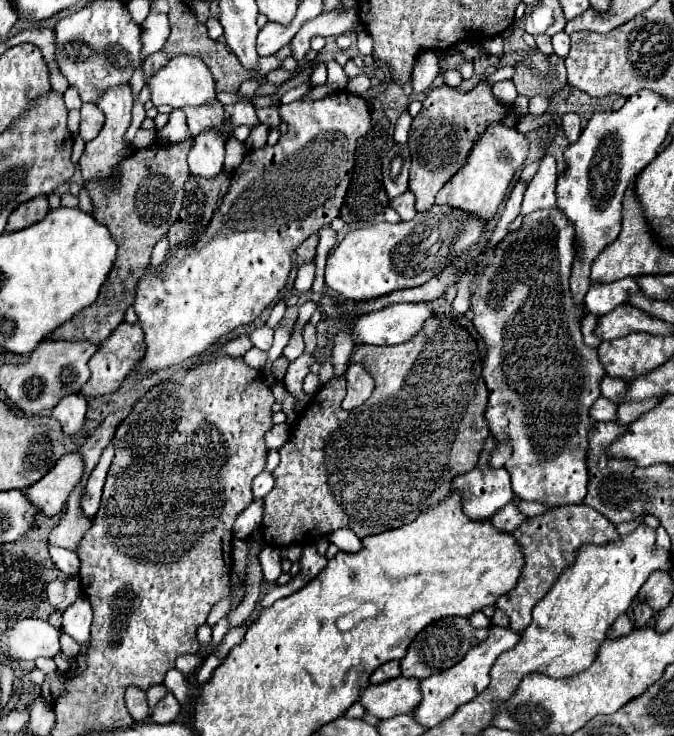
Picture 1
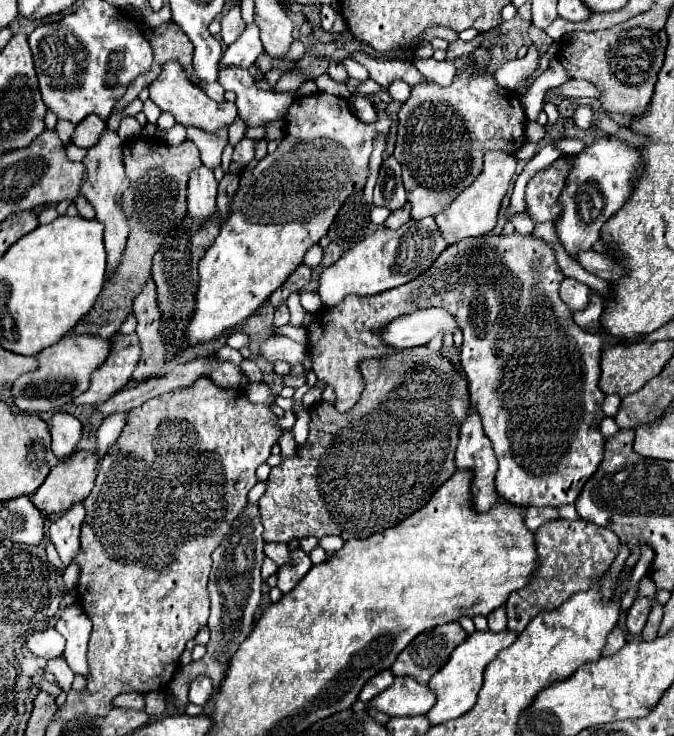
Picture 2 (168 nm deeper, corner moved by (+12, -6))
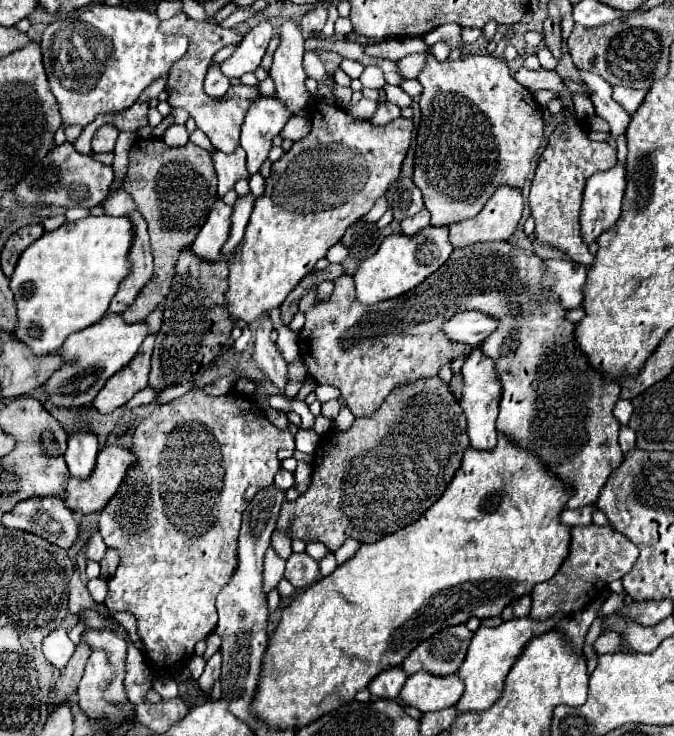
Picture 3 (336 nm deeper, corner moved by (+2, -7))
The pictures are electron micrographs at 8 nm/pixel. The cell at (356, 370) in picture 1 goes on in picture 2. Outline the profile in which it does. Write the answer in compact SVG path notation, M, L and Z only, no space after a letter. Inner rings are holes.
M514 232L510 236L468 238L448 246L428 272L396 290L386 290L376 296L348 296L340 306L328 310L326 306L320 308L308 328L312 370L318 380L334 386L334 408L338 412L348 412L358 402L364 388L364 380L356 370L360 360L394 352L376 338L376 330L380 330L384 322L390 322L390 318L410 314L416 308L444 308L456 318L464 332L460 362L468 380L472 406L480 414L484 432L498 458L496 490L500 498L516 506L574 504L584 482L592 476L602 458L604 436L598 432L598 424L604 418L604 394L598 388L602 342L600 336L588 334L572 320L572 312L560 298L562 280L564 274L552 246L534 232L526 236ZM512 328L514 344L504 344Z

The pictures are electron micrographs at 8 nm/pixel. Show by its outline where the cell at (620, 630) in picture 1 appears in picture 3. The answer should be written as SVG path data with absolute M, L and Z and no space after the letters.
M602 633L596 641L594 641L594 649L598 655L602 653L616 653L622 647L622 639L618 633Z

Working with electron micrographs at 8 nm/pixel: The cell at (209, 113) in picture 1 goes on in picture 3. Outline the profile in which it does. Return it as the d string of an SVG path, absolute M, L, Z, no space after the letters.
M238 147L232 155L226 155L222 151L214 151L212 155L216 175L218 175L218 195L224 197L230 189L234 189L238 179L250 179L250 173L246 169L246 153L242 147Z

